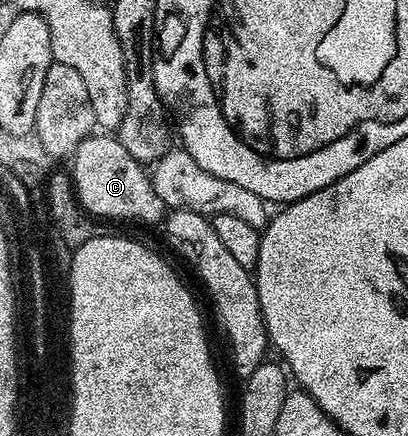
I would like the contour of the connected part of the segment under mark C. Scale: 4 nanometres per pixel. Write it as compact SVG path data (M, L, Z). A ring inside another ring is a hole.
M100 131L87 137L70 158L71 181L81 207L96 219L113 217L116 221L163 222L166 216L164 200L154 191L152 178L145 166L122 147L119 136Z

